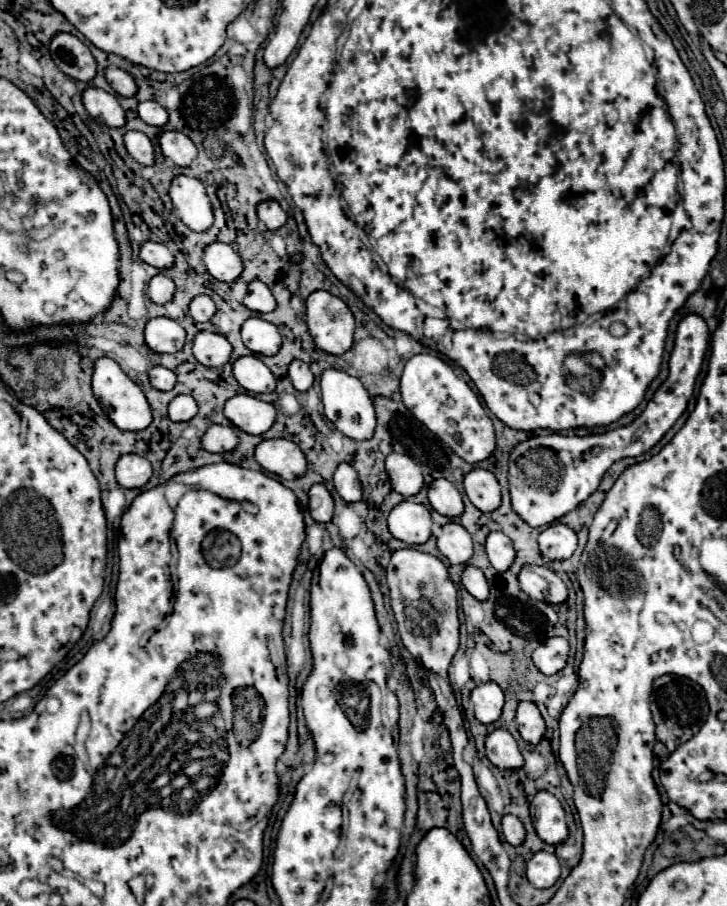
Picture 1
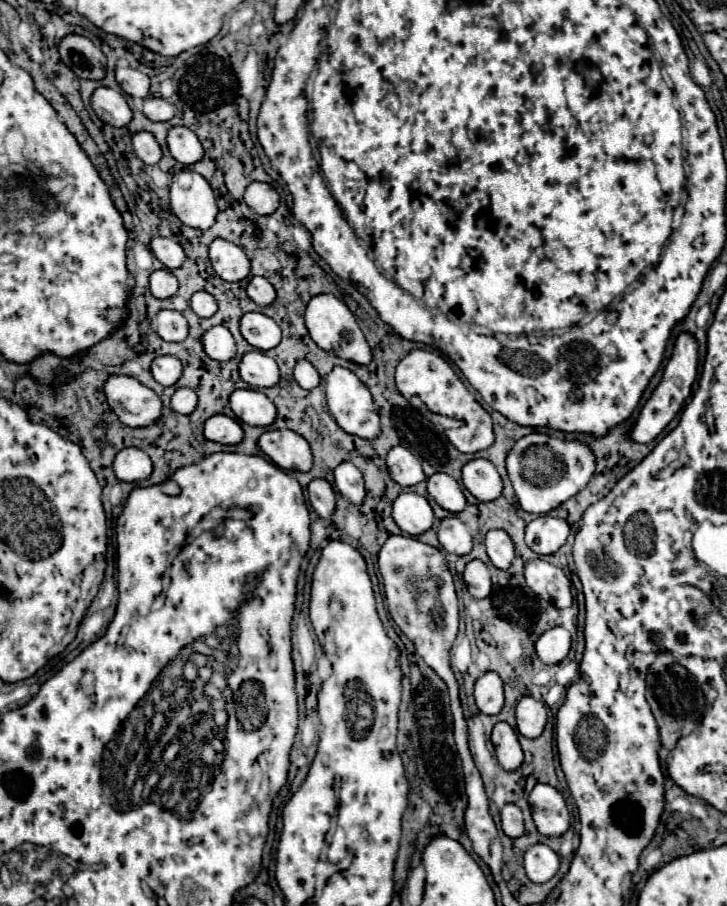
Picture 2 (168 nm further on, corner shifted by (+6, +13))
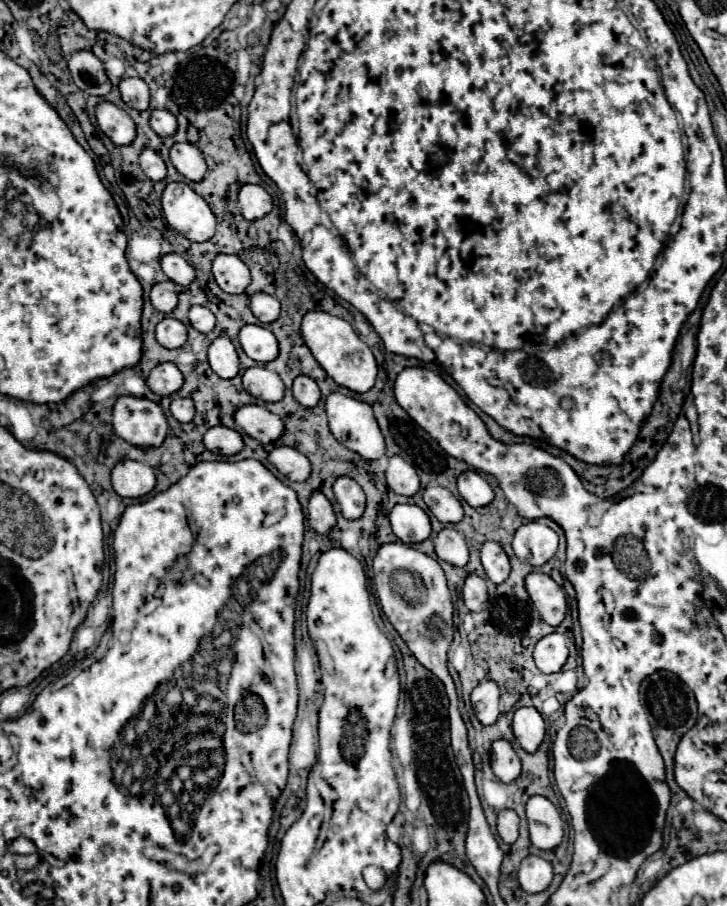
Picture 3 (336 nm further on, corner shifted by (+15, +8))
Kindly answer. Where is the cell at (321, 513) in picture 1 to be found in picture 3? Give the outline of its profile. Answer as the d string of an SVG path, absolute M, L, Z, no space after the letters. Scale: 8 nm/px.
M316 491L310 497L310 505L308 505L308 525L316 533L320 533L320 535L326 535L336 525L336 515L334 515L332 503L320 491Z

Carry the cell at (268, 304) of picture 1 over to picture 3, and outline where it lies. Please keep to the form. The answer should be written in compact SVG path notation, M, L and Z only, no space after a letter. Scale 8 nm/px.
M256 293L250 299L252 313L262 321L262 323L272 323L280 317L280 303L274 295L268 293Z

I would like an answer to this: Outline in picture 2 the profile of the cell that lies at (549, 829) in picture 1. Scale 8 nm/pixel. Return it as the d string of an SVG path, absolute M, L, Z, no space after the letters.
M537 784L529 794L533 820L543 836L561 836L569 828L569 810L563 796L549 784Z

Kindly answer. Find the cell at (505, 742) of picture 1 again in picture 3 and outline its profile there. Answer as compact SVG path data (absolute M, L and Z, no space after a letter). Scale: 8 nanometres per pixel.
M494 741L490 759L492 759L492 771L500 781L512 783L514 779L518 779L522 765L508 741Z

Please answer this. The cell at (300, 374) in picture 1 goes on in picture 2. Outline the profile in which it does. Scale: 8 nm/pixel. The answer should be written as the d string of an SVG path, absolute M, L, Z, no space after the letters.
M305 360L297 362L293 376L295 376L297 384L299 384L301 388L305 388L305 390L311 390L311 388L315 388L315 386L321 382L319 372L313 368L311 362L305 362Z

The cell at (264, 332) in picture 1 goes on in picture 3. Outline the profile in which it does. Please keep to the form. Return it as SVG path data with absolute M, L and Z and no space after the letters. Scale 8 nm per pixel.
M244 325L240 331L240 343L244 353L258 363L268 363L278 355L276 337L270 329L260 325Z

